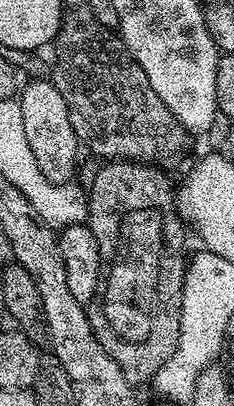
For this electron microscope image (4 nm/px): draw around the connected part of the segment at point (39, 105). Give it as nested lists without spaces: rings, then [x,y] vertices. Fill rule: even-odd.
[[[52,79],[33,80],[22,87],[19,92],[19,103],[23,110],[23,130],[27,134],[27,143],[31,146],[31,154],[35,154],[35,162],[39,162],[39,170],[47,174],[47,178],[56,184],[67,184],[74,179],[77,172],[77,148],[79,141],[75,130],[71,130],[71,114],[67,102],[63,102],[63,94],[54,86]]]

